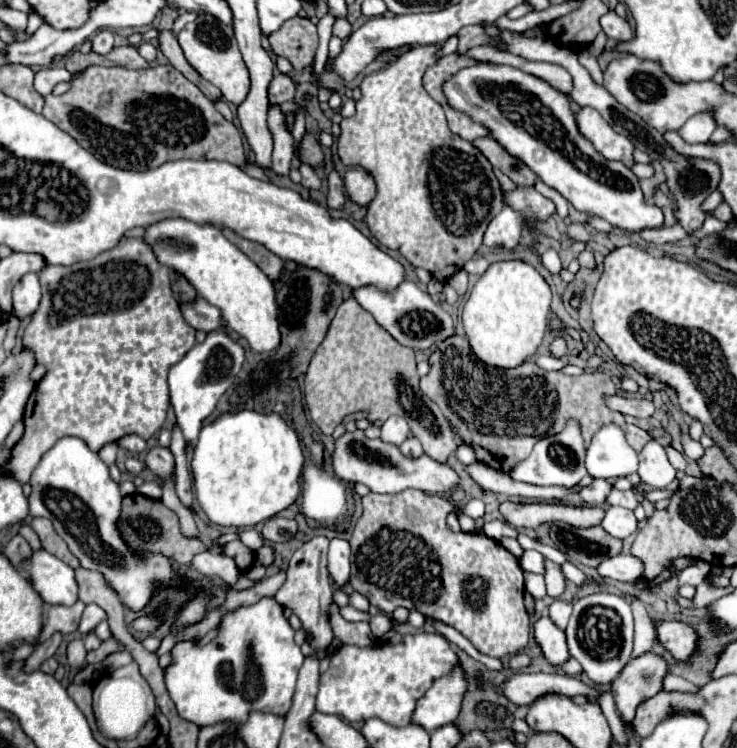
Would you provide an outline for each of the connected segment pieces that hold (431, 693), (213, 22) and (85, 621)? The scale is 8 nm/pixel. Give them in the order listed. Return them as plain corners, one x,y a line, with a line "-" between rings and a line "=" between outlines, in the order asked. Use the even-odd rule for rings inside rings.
456,668
450,676
436,680
436,684
416,702
412,724
420,724
428,732
450,724
460,712
464,692
466,692
464,670
=
198,14
198,18
182,28
182,32
176,36
186,60
192,64
192,68
208,82
212,82
216,88
220,88
222,98
240,104
244,102
248,90
250,90
250,78
248,78
248,68
242,60
240,48
234,38
234,30
230,24
220,24
214,16
208,14
=
94,603
86,605
82,614
82,622
80,622
80,632
82,632
82,634
92,632
92,630
96,628
96,624
98,624
100,620
104,620
104,618
106,618
106,614
104,614
102,608
98,608

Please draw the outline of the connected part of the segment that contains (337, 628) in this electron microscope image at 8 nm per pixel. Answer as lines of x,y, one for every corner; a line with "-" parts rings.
332,602
328,608
328,624
332,626
332,632
340,644
352,644
352,646
368,648
368,646
376,644
376,640
378,640
372,634
372,628
368,622
348,622
340,614
340,606
336,602

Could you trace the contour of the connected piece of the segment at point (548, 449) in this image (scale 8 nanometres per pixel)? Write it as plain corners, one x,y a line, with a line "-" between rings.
570,420
568,426
564,428
564,432
538,440
534,450
532,450
532,454
526,460
522,460
510,472
510,478
514,478
518,482
538,484
538,486
552,486
552,484
556,484
556,486
572,488
588,474
588,470
584,468
584,456
586,456
586,448
582,444
580,428
578,428
578,424
574,420

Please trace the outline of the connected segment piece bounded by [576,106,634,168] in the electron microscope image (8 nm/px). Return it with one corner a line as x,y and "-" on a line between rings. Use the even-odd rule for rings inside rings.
584,106
576,112
576,124
580,128
580,134
592,142
592,146
606,158
606,160
618,160
624,166
634,164
634,144
620,136
604,118
600,112
596,112
590,106

